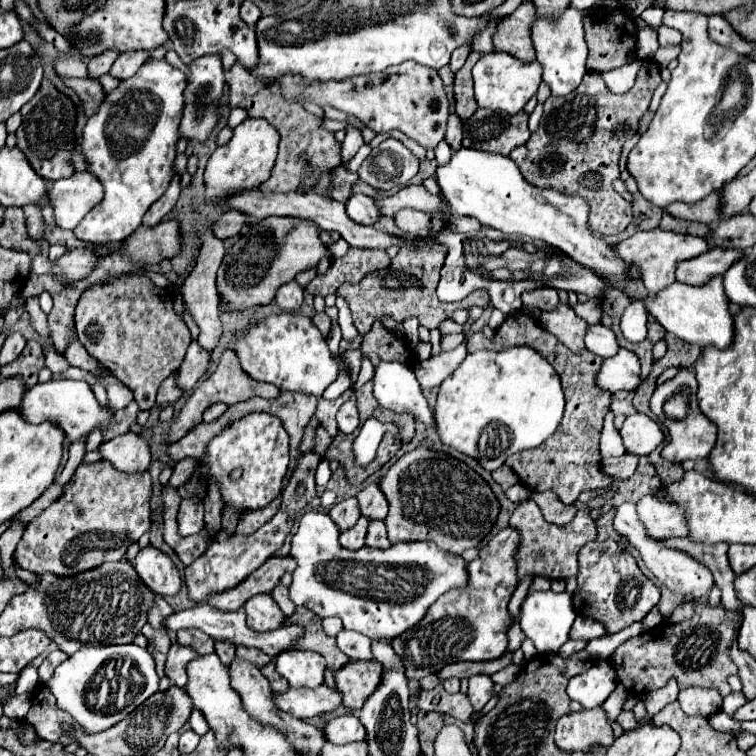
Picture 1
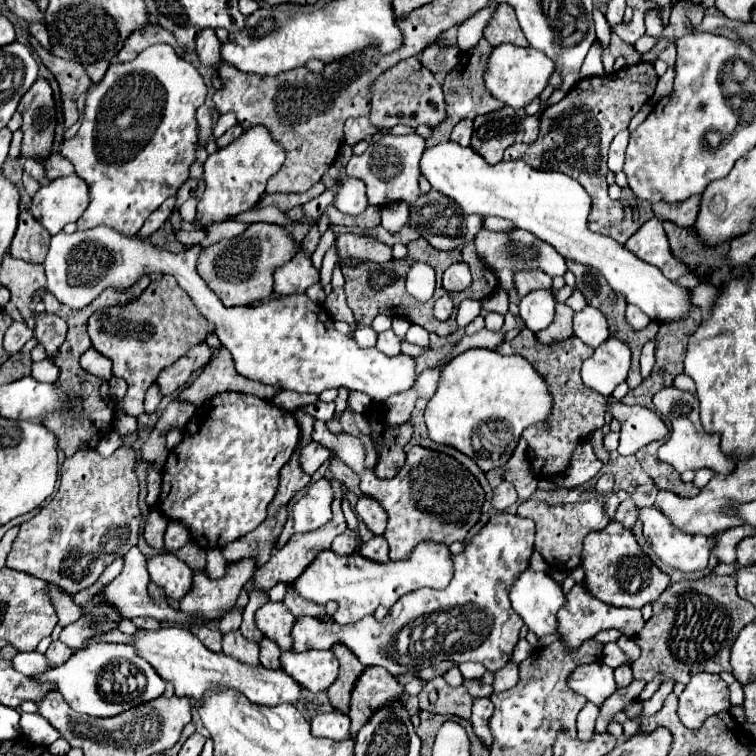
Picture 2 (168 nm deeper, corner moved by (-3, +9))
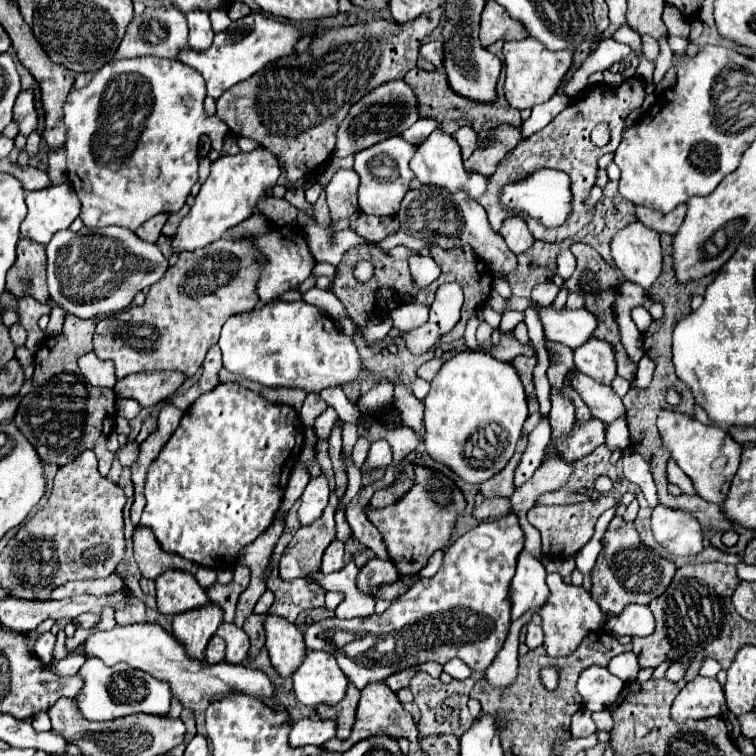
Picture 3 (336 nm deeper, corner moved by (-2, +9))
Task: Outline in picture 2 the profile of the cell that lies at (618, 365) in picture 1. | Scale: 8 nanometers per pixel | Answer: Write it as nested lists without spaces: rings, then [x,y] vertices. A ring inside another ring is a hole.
[[[608,338],[598,346],[582,364],[582,382],[584,386],[596,390],[598,394],[612,396],[614,388],[626,380],[632,362],[632,352],[618,338]]]

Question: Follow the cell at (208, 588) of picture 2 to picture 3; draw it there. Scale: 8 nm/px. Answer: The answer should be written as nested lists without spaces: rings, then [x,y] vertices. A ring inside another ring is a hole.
[[[211,604],[183,614],[175,614],[173,634],[175,638],[179,638],[179,642],[183,642],[187,654],[199,658],[201,662],[207,662],[203,650],[207,648],[207,642],[211,640],[221,622],[223,622],[223,610],[217,604]]]

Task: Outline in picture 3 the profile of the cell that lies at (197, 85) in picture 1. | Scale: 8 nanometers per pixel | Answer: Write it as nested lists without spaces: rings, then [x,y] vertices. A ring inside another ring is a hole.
[[[191,12],[187,14],[189,22],[189,46],[193,50],[207,50],[213,42],[213,30],[211,30],[211,20],[207,12]]]

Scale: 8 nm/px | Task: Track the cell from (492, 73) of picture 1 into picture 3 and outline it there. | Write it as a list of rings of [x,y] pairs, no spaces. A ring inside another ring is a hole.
[[[523,38],[523,40],[511,40],[503,44],[503,56],[505,56],[505,98],[511,106],[517,110],[533,108],[537,104],[547,102],[561,86],[565,74],[573,68],[573,50],[565,48],[559,52],[547,50],[537,38]]]

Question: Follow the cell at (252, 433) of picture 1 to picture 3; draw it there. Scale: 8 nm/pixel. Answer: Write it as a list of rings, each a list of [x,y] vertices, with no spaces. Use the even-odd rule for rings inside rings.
[[[237,382],[217,384],[189,406],[169,442],[151,462],[145,480],[147,504],[137,526],[151,528],[159,546],[169,554],[179,554],[205,568],[233,568],[239,552],[271,526],[303,442],[305,428],[295,408],[267,402]]]

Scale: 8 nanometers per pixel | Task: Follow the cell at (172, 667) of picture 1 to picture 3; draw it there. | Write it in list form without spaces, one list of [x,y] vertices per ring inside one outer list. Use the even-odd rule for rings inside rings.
[[[117,624],[111,630],[93,632],[83,642],[83,650],[85,650],[83,652],[85,658],[101,658],[107,666],[125,662],[131,668],[143,670],[159,680],[167,680],[173,694],[189,710],[207,710],[211,694],[241,692],[253,698],[269,698],[275,692],[271,680],[261,670],[253,670],[253,668],[245,668],[245,666],[229,664],[229,662],[203,666],[199,660],[191,660],[183,644],[177,642],[175,636],[165,632],[159,624],[131,624],[131,626]]]

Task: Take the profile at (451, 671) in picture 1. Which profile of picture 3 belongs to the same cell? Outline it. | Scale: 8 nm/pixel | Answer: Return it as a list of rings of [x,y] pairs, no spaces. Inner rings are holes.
[[[409,668],[409,670],[399,670],[399,672],[395,672],[395,674],[391,674],[387,680],[383,680],[393,692],[397,692],[397,690],[401,690],[401,688],[405,688],[407,684],[409,684],[409,678],[413,678],[413,670]]]

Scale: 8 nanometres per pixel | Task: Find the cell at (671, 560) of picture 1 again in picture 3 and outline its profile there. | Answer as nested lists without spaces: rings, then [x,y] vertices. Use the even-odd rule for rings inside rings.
[[[663,504],[653,508],[651,530],[655,540],[673,556],[697,556],[703,550],[703,532],[693,514]]]

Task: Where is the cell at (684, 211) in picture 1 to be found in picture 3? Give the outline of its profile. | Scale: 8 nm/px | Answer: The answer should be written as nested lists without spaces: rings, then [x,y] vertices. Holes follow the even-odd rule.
[[[683,204],[683,206],[679,206],[679,210],[673,210],[671,214],[659,214],[651,208],[639,206],[639,208],[635,208],[635,216],[637,216],[639,222],[643,222],[647,228],[651,228],[659,234],[661,232],[675,234],[679,230],[679,226],[683,224],[683,220],[685,220],[685,210],[687,210],[687,206]]]

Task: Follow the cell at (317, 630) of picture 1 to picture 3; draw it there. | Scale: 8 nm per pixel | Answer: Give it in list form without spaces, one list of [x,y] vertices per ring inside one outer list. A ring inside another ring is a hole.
[[[349,684],[345,698],[335,706],[317,706],[315,712],[321,720],[335,720],[337,722],[337,738],[347,740],[355,722],[355,710],[359,702],[359,690]]]

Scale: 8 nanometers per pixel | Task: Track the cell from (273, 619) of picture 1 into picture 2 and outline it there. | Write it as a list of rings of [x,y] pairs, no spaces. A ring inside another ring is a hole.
[[[268,600],[260,610],[256,610],[256,626],[266,634],[266,638],[280,644],[282,650],[290,650],[290,628],[294,624],[294,616],[286,608],[284,602]]]

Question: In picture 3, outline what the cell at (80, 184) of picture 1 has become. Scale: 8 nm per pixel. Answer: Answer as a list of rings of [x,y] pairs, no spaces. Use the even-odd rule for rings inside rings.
[[[71,184],[27,192],[25,202],[29,212],[21,224],[21,236],[43,246],[53,238],[55,232],[69,228],[81,210]]]

